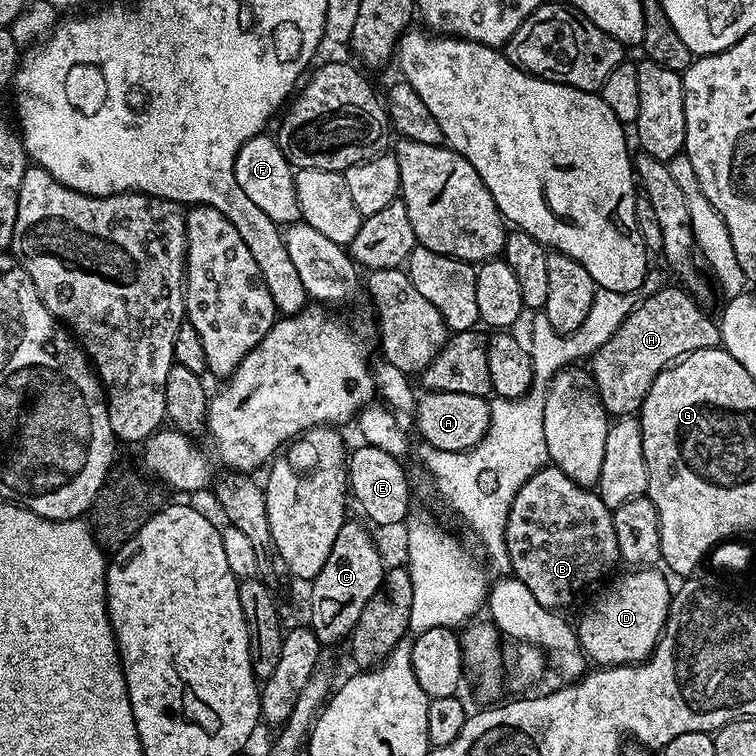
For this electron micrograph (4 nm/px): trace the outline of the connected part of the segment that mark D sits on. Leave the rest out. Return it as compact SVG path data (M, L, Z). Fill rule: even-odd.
M656 568L629 571L632 573L606 589L580 624L577 623L581 650L593 663L616 667L619 664L639 663L651 655L668 620L668 608L674 599L673 589L668 589L669 577L662 576L658 571Z

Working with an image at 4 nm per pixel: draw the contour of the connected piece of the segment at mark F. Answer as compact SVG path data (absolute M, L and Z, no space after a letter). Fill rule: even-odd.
M261 134L250 138L238 150L238 158L234 162L234 178L238 178L238 186L246 193L246 198L266 214L275 224L289 226L300 220L300 206L296 193L296 172L292 163L282 154L271 135Z

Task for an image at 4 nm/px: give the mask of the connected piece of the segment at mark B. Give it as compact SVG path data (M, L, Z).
M545 466L538 470L518 490L510 506L506 522L507 563L512 564L511 575L521 580L546 608L564 610L564 607L583 590L587 584L600 580L620 560L618 538L614 534L612 521L613 509L608 508L600 497L599 491L578 486L562 470L554 466Z

